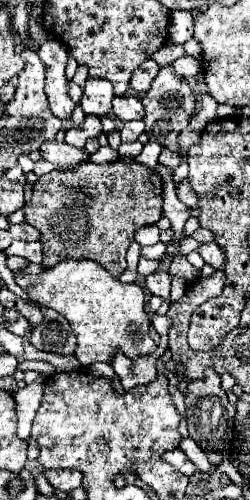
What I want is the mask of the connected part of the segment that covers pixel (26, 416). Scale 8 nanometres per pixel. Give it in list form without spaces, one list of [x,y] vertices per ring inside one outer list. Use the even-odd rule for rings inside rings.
[[[40,373],[34,383],[24,387],[22,391],[16,391],[16,411],[18,411],[18,436],[25,441],[30,437],[30,425],[34,421],[34,413],[40,407],[42,393],[44,393],[44,379],[46,375]]]

